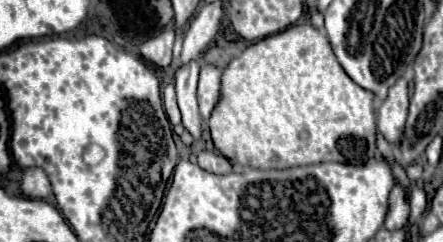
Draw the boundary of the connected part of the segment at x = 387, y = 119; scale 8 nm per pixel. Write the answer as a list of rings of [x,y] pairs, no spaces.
[[[399,78],[391,90],[387,100],[379,108],[379,118],[377,118],[377,128],[379,132],[393,144],[399,144],[399,138],[403,134],[403,122],[407,120],[407,106],[409,106],[409,90],[407,90],[407,80]]]

